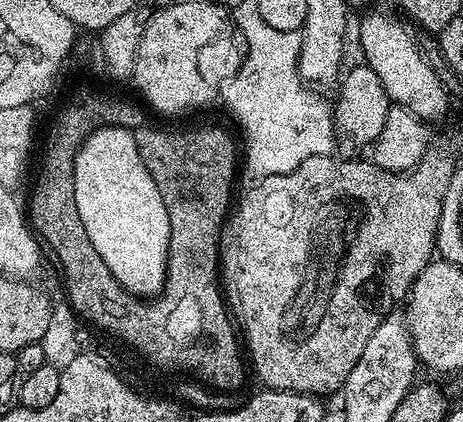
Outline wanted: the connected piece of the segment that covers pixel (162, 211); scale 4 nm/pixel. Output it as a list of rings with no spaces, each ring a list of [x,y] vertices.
[[[120,126],[101,127],[93,131],[92,134],[79,144],[77,149],[77,158],[72,159],[71,175],[75,182],[75,206],[79,206],[79,218],[83,218],[83,230],[87,230],[87,235],[91,238],[91,246],[95,246],[96,252],[99,253],[99,258],[103,258],[107,262],[107,267],[114,274],[115,278],[120,282],[128,292],[134,296],[142,298],[153,298],[160,293],[165,284],[165,271],[167,270],[168,262],[168,242],[169,242],[169,226],[167,218],[167,206],[163,206],[163,198],[159,194],[159,186],[155,186],[155,182],[151,178],[151,174],[147,174],[147,166],[145,159],[139,154],[137,149],[137,137],[131,131],[128,132]]]

